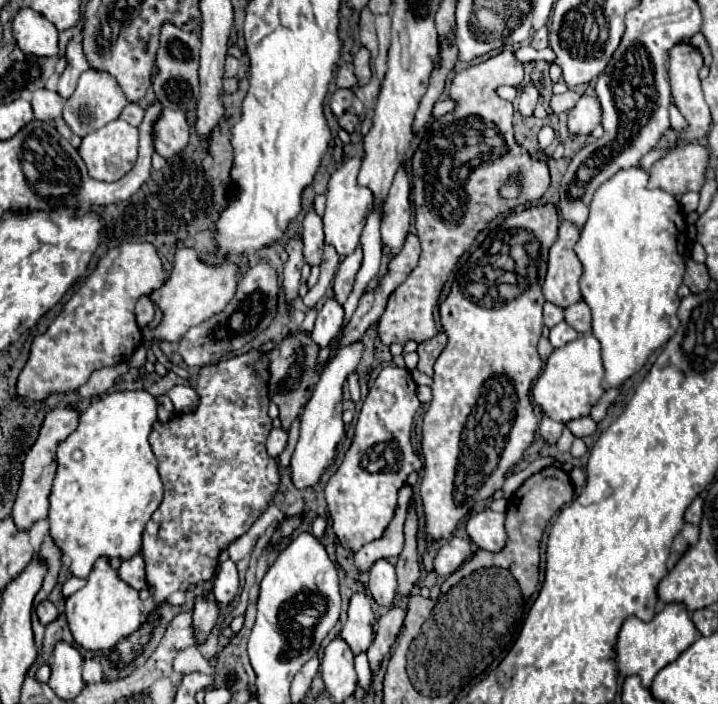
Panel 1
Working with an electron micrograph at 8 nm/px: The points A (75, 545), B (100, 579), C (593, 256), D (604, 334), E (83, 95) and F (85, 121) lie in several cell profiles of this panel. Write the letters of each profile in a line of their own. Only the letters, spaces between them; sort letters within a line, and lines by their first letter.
A
B
C D
E F

